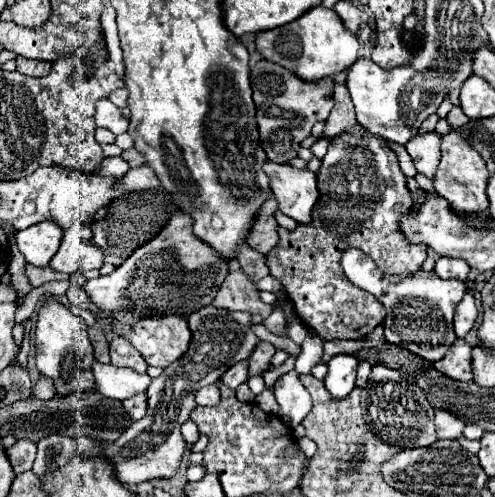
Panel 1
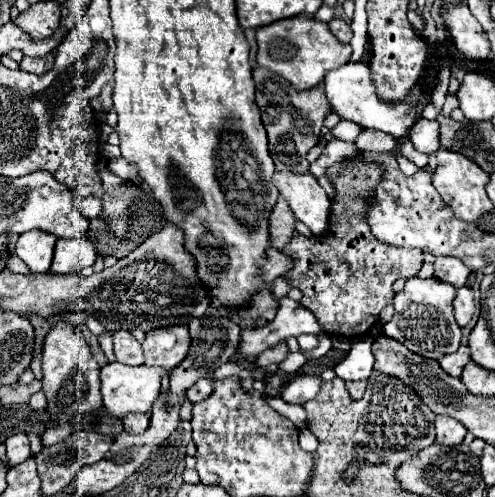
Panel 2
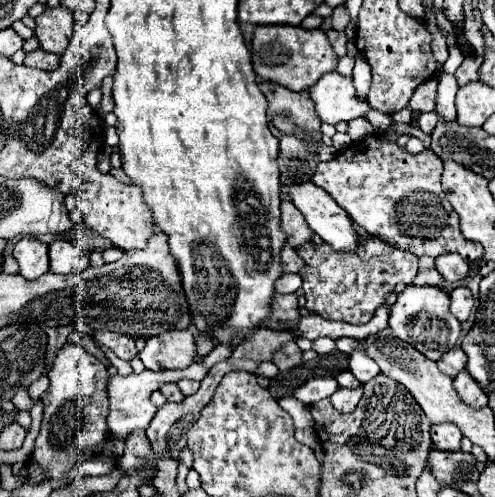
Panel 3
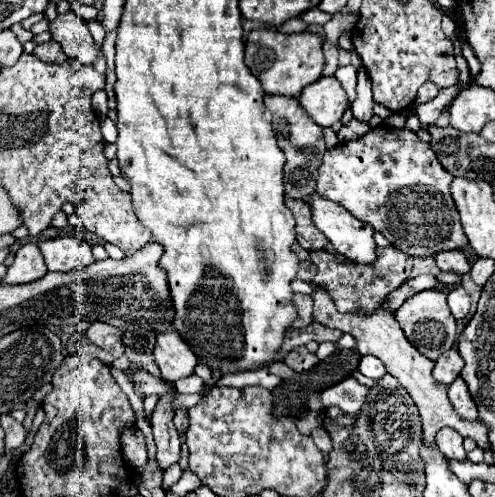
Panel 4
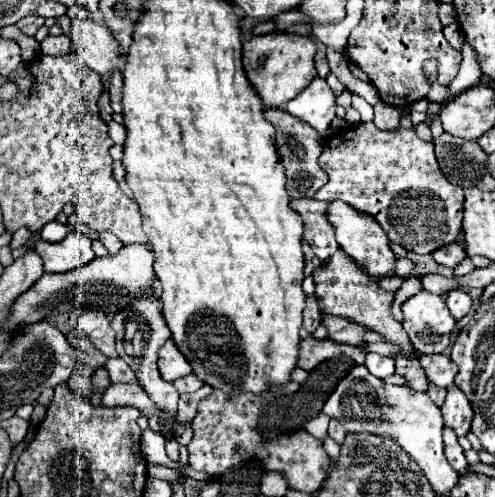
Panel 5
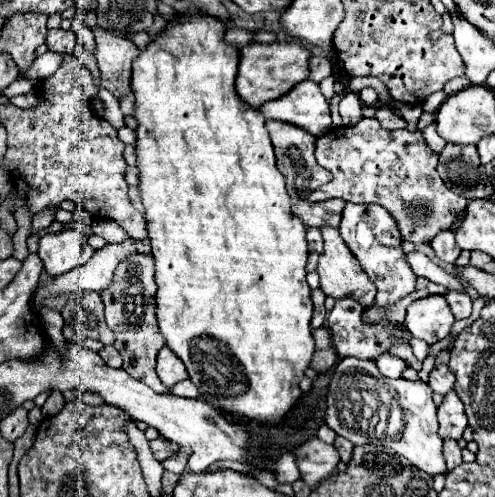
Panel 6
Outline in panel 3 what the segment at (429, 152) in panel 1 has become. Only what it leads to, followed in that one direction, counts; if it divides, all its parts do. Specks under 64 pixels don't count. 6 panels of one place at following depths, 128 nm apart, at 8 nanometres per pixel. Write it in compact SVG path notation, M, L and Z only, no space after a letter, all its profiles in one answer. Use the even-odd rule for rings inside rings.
M432 110L432 112L422 112L422 114L418 116L418 126L420 126L420 130L426 132L426 134L432 132L432 128L436 126L436 122L438 122L438 112L436 112L436 110Z

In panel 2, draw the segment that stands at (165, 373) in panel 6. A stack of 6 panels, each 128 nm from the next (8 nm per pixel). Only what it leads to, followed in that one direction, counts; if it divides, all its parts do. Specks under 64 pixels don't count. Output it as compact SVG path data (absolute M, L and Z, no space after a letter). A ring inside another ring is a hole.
M158 328L156 332L146 332L146 340L142 342L144 350L144 364L146 366L164 366L164 368L176 368L190 350L190 334L188 328Z

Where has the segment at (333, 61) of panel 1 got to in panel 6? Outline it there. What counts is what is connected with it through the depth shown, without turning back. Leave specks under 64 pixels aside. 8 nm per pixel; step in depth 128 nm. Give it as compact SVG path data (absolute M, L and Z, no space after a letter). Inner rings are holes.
M250 42L248 46L240 48L236 92L250 108L260 108L264 102L284 96L298 82L306 80L308 62L310 62L310 52L308 48L302 48L298 42L272 42L272 44Z

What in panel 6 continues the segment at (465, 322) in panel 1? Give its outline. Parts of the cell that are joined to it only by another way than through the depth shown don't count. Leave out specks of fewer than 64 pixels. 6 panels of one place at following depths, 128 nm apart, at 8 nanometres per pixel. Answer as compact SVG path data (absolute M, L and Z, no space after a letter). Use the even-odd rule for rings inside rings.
M450 290L446 294L446 300L450 304L450 310L454 314L456 320L466 320L470 314L472 314L472 300L466 292L454 292Z

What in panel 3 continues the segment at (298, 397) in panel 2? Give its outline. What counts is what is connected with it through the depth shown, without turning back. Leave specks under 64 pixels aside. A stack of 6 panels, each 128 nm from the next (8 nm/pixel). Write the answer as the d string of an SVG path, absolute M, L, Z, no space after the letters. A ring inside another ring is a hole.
M312 378L294 392L294 398L310 406L322 398L330 398L336 390L340 390L340 384L334 378Z

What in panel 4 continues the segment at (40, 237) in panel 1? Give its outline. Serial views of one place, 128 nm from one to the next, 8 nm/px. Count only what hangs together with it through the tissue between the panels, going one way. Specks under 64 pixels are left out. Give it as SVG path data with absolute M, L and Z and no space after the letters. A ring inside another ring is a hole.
M24 244L8 268L8 274L2 278L4 284L28 284L42 278L48 272L44 258L36 244Z

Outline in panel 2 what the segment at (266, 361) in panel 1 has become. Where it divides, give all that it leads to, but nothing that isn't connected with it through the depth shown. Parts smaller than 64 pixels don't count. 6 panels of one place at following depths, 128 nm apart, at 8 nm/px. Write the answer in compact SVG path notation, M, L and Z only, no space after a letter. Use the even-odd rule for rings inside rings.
M280 342L280 344L276 344L274 348L268 348L268 350L264 350L260 356L258 356L258 360L256 360L256 366L268 366L268 364L280 364L280 362L284 362L286 360L286 356L290 354L290 350L288 350L288 344L286 342Z

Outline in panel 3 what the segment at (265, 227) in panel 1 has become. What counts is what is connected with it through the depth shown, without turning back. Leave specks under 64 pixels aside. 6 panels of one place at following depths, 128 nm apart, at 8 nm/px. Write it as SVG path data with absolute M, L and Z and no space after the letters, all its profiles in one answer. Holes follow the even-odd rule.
M282 200L282 228L288 236L288 244L292 248L298 248L302 244L312 242L312 230L308 228L304 216L298 208L294 208L292 200Z

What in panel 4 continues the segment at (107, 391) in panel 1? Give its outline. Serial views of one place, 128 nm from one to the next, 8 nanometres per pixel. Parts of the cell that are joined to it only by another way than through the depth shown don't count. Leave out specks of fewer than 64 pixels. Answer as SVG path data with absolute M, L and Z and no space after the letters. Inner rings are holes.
M136 426L128 428L128 432L124 432L124 436L122 436L122 448L124 448L124 458L128 460L130 466L140 468L140 466L144 466L148 462L144 434Z

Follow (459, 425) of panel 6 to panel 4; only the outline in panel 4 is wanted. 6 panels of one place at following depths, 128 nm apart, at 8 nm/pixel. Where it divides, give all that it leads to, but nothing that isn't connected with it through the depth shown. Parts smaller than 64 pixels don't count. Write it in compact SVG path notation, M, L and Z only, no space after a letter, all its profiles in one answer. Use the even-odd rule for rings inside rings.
M456 378L450 386L448 386L448 396L450 396L450 402L456 410L456 414L464 420L476 420L478 418L478 412L476 412L476 404L466 388L466 384Z

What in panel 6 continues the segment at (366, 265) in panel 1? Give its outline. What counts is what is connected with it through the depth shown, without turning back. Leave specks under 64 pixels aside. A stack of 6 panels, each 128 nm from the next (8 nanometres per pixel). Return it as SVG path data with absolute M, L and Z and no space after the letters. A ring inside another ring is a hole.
M426 296L408 306L404 324L414 338L434 344L450 334L454 316L444 296Z

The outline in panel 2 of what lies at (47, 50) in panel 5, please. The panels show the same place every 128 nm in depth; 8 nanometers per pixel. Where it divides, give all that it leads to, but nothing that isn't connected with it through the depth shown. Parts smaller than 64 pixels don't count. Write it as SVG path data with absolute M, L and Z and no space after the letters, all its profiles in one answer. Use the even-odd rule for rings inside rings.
M46 54L40 58L28 58L24 56L24 60L20 62L20 70L32 72L32 74L44 74L54 66L54 54Z

